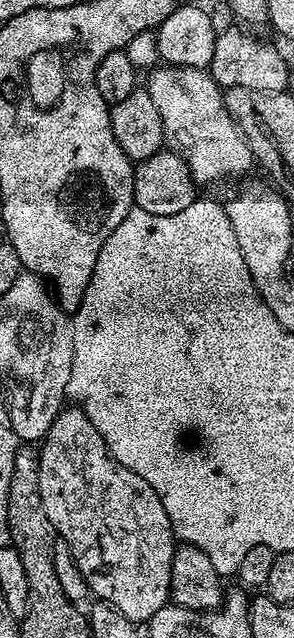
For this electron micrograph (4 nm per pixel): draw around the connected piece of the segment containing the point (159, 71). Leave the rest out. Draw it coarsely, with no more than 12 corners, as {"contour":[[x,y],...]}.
{"contour":[[160,66],[147,91],[194,185],[254,167],[204,68]]}

